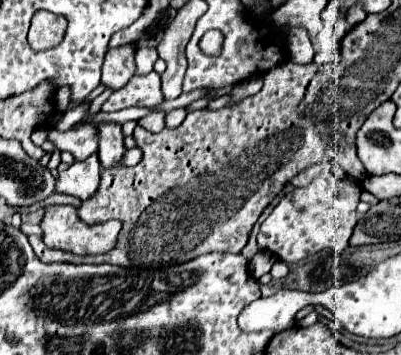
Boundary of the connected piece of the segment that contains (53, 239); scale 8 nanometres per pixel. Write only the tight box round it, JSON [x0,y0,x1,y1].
[41,205,121,255]

